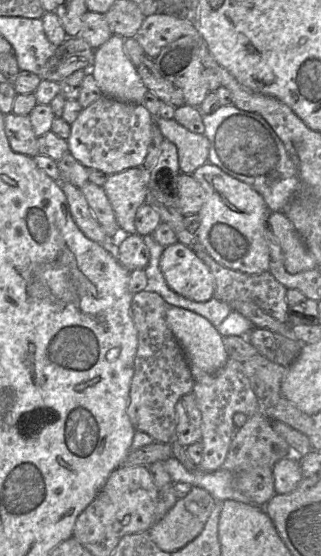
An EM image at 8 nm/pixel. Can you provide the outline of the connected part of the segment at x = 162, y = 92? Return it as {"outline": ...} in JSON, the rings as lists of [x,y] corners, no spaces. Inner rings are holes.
{"outline":[[[144,56],[143,61],[137,66],[136,70],[146,88],[162,102],[175,108],[185,104],[182,91],[160,74],[154,59]]]}

